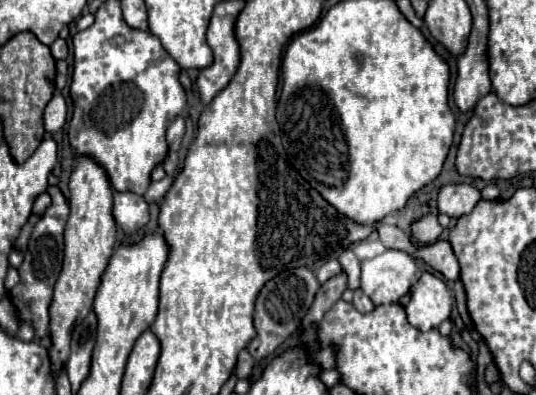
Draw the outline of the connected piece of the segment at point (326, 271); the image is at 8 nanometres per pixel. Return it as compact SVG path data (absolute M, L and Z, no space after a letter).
M329 259L319 271L317 271L317 279L321 283L325 283L327 279L331 279L333 275L339 275L341 273L341 263L337 259Z

